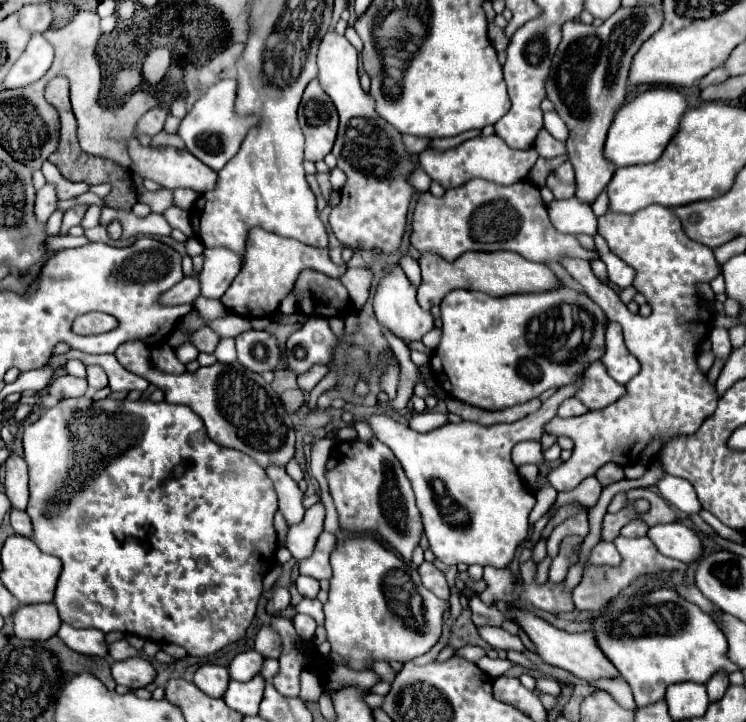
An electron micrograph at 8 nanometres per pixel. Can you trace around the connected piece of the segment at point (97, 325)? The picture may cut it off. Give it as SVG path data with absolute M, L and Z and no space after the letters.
M88 312L86 318L78 318L72 324L72 330L76 334L82 334L82 336L104 334L104 332L110 332L114 328L118 328L118 320L110 314L104 314L104 312Z

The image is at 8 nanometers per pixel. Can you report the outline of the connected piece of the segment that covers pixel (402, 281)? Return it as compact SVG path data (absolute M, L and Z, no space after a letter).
M400 268L390 270L390 274L380 282L372 302L374 302L374 312L376 312L380 326L386 328L388 332L392 332L394 336L398 336L400 340L404 340L406 344L422 340L422 336L434 328L432 314L424 312L420 308L420 304L416 302L416 288L410 284L410 280L406 278L406 274Z

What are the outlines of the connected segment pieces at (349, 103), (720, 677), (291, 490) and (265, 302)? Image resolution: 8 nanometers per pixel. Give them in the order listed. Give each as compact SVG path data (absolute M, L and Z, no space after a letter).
M328 32L322 38L318 50L318 80L324 92L332 96L340 114L340 128L332 154L338 160L338 168L346 174L346 184L340 188L340 204L334 206L330 214L332 232L342 246L360 250L376 248L392 254L400 248L406 230L406 214L416 192L408 176L418 162L406 152L402 134L376 114L372 94L360 84L358 52L346 36Z
M716 672L716 674L708 680L708 684L706 684L710 702L720 700L720 698L724 696L724 692L728 690L728 686L730 686L730 682L728 682L728 674L726 674L726 672Z
M268 466L266 468L268 478L274 482L276 494L278 494L278 508L282 510L288 524L296 524L304 516L304 494L298 488L298 484L288 476L284 466Z
M252 228L246 244L246 256L244 256L244 266L234 278L232 286L226 290L222 296L222 304L240 316L248 318L270 318L278 312L280 302L292 292L294 282L298 274L304 268L312 268L318 272L324 272L326 276L340 278L346 272L346 264L338 266L330 260L328 250L322 248L310 248L294 238L282 238L278 234L266 232L262 228Z

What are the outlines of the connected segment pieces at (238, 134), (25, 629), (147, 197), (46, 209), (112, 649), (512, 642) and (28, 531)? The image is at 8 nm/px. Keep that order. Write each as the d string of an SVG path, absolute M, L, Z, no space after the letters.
M220 80L218 84L210 86L208 92L194 104L194 108L186 114L186 118L180 124L180 138L186 142L186 148L206 166L210 166L214 172L220 172L238 152L244 136L250 128L258 126L258 116L240 116L234 110L236 100L236 80Z
M52 602L20 606L14 612L14 636L20 640L48 640L60 630L60 616Z
M140 186L140 192L138 192L138 198L142 202L146 202L150 208L154 208L156 212L164 212L166 208L174 206L174 196L170 190L156 190L156 192L148 192L144 186Z
M46 184L44 188L40 188L36 192L36 218L40 222L46 222L50 218L50 214L56 210L56 204L58 204L56 186L54 184Z
M118 640L118 642L108 646L108 654L110 654L112 660L128 660L128 658L140 656L140 650L132 648L126 640Z
M478 626L478 634L484 642L488 642L494 650L524 650L524 644L520 642L518 636L512 636L510 632L506 632L504 628L496 628L496 626Z
M12 508L12 512L10 512L10 524L16 530L16 534L22 534L22 536L28 536L28 538L32 536L32 522L30 522L30 518L28 518L26 512Z

